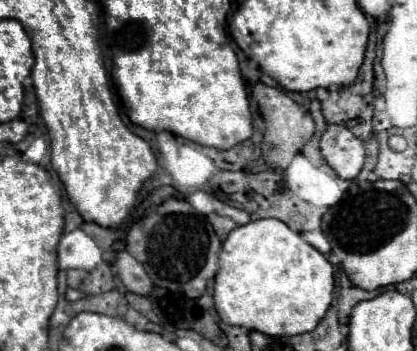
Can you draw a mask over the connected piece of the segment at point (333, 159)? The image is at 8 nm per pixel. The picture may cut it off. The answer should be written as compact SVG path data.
M329 125L321 137L321 153L341 179L355 179L365 161L363 141L343 125Z

